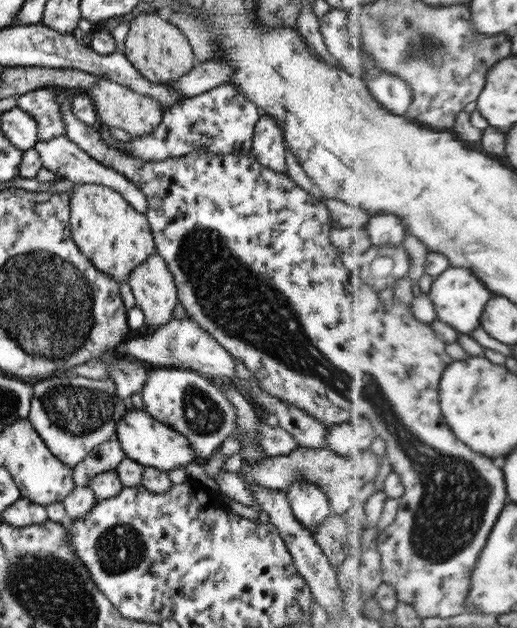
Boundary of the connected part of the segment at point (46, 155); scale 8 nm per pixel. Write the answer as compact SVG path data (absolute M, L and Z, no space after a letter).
M65 135L37 142L33 147L38 152L43 167L59 174L62 179L71 180L77 184L100 184L107 186L119 192L124 197L124 200L138 212L145 214L147 211L145 194L133 182L130 182L123 174L116 172L112 167L103 165L95 158L92 158Z

